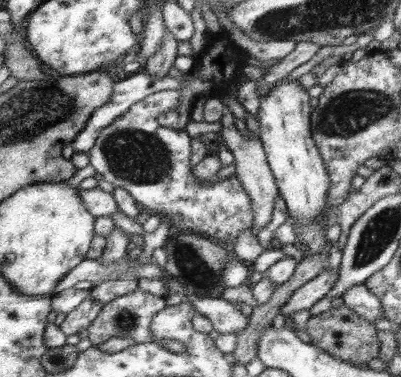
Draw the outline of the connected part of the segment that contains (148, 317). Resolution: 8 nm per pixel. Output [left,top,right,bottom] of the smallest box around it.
[87,288,185,353]

